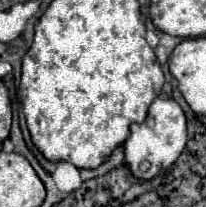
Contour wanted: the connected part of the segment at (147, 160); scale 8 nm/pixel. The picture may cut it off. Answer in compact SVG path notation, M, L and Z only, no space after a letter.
M156 98L142 124L132 124L132 134L124 142L128 170L140 180L152 180L162 170L170 168L186 146L186 116L172 98Z

